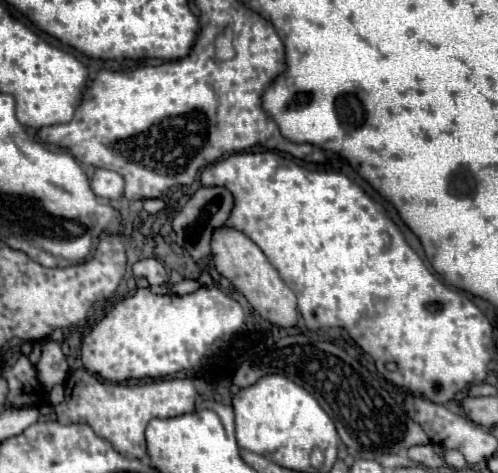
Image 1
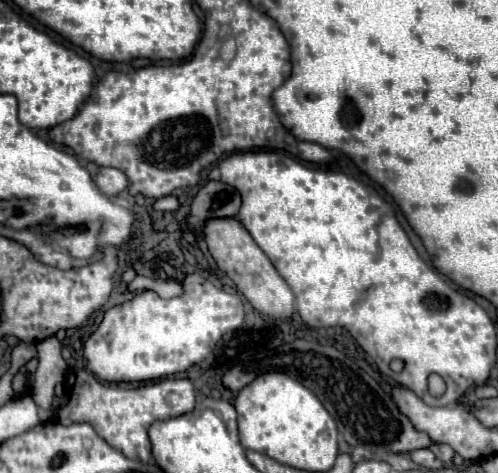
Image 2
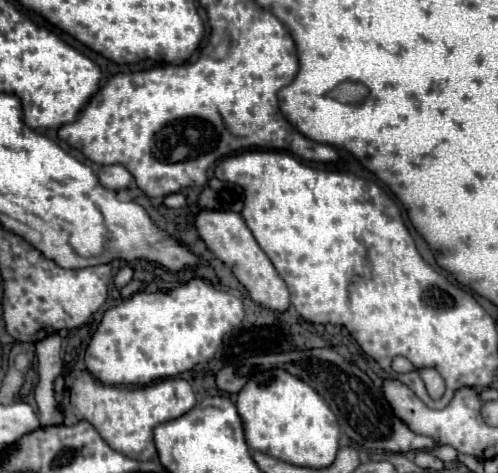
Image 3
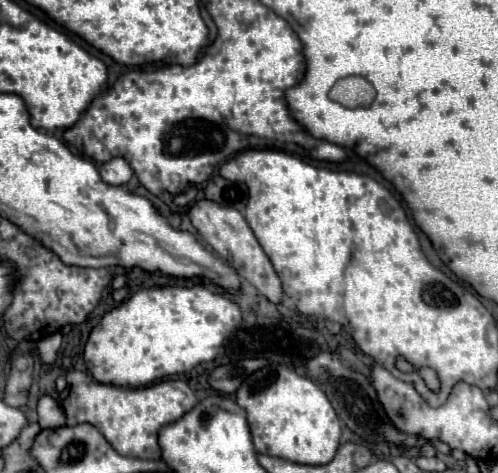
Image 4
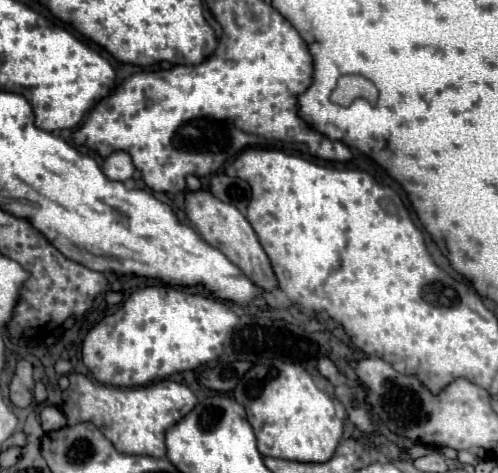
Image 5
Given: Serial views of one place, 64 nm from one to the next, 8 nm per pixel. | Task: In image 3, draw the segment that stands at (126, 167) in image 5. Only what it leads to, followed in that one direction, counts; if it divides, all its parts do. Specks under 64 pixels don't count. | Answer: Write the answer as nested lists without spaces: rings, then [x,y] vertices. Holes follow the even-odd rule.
[[[112,164],[112,166],[102,166],[98,172],[98,180],[104,188],[108,190],[124,190],[130,184],[130,172],[120,166],[120,164]]]

